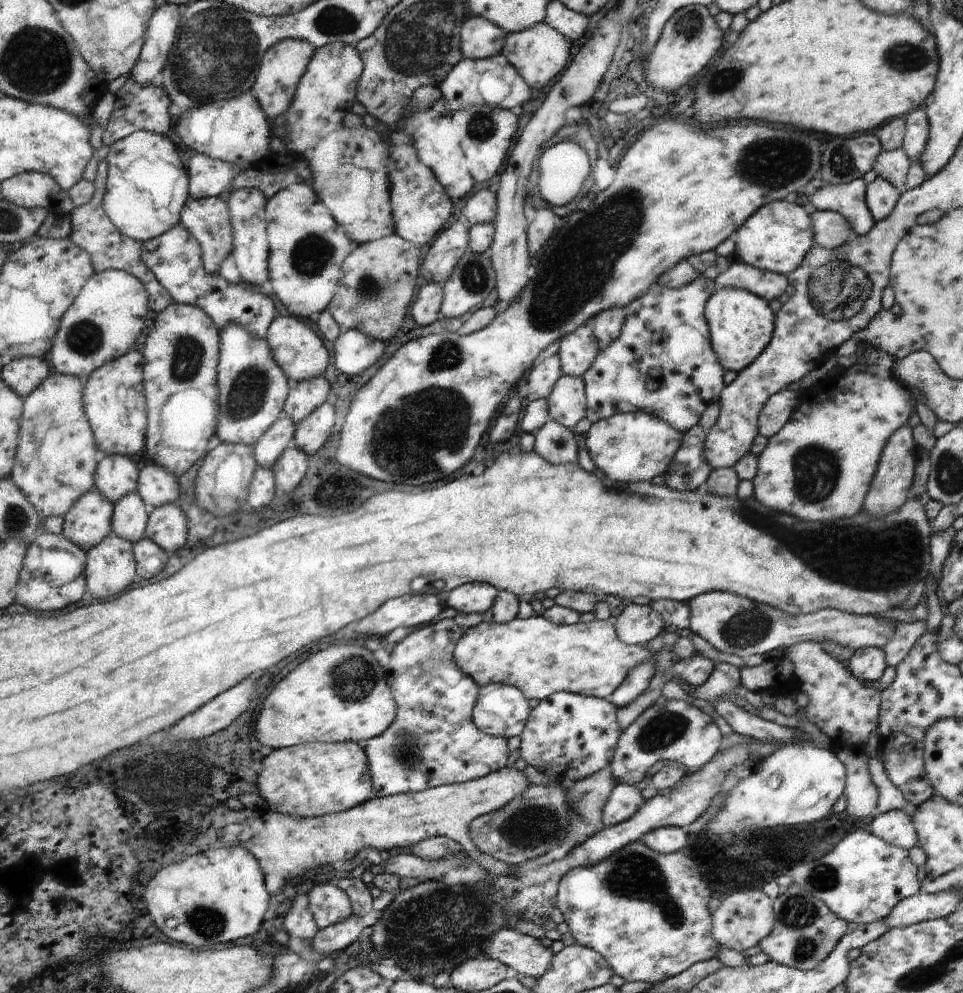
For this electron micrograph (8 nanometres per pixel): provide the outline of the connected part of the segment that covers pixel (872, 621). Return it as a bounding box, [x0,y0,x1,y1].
[689,592,895,660]

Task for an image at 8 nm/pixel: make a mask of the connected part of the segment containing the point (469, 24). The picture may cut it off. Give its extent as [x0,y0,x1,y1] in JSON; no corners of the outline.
[463,14,507,60]

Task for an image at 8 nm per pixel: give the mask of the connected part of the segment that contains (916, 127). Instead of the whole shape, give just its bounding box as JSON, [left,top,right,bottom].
[903,110,931,164]

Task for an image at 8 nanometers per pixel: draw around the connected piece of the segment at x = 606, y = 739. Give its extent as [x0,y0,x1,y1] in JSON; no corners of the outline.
[521,692,621,784]

